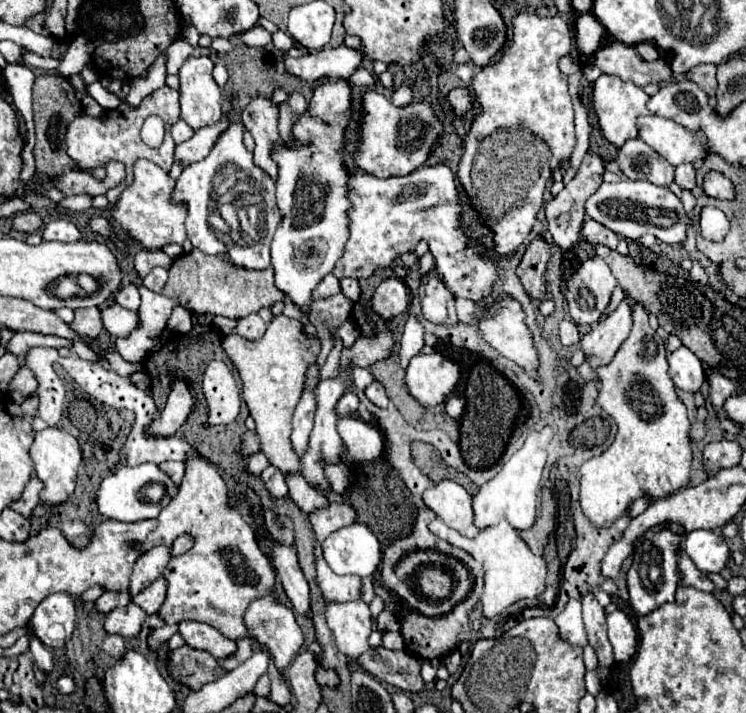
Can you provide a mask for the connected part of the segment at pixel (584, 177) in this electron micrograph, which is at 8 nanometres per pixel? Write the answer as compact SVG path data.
M587 154L581 162L581 168L579 172L575 174L575 178L565 184L565 188L547 204L547 224L549 224L549 232L553 236L553 240L563 248L571 248L575 242L579 242L581 238L581 226L583 226L583 220L585 220L585 200L599 188L601 184L601 178L603 176L603 162L597 154Z

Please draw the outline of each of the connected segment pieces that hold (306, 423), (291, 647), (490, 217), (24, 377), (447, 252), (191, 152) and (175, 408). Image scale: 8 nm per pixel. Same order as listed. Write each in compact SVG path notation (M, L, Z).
M317 362L307 368L307 380L301 394L301 400L293 414L293 434L291 442L295 452L301 456L307 450L309 434L313 430L313 416L315 416L315 386L319 384L319 366Z
M267 594L265 598L255 598L249 608L243 614L243 624L249 630L249 636L259 644L259 646L267 646L275 668L283 674L283 670L291 664L291 660L295 658L295 654L301 650L304 643L304 635L299 624L295 622L295 614L291 608L287 608L279 598L275 598L273 594Z
M517 14L513 18L513 38L511 38L511 44L507 46L507 50L503 52L501 60L495 62L495 64L489 64L489 66L483 66L475 76L473 76L473 94L475 94L475 100L479 102L481 110L477 112L473 124L471 124L471 132L467 134L465 138L465 150L463 150L463 156L461 156L461 162L459 162L459 172L457 172L457 178L459 182L463 184L465 192L469 194L471 198L471 204L481 212L481 220L495 232L495 248L497 248L497 254L499 256L507 256L507 254L513 254L517 250L517 246L529 236L529 232L533 230L533 224L535 224L535 216L543 204L543 190L545 190L545 178L541 174L541 170L549 170L547 162L551 162L551 158L554 159L556 164L562 163L568 160L575 148L575 128L573 128L573 104L571 104L571 96L567 92L567 76L561 74L557 62L561 56L569 54L571 52L571 30L569 26L559 18L559 16L553 16L553 18L543 18L543 16L537 16L537 14Z
M21 366L19 372L13 376L13 380L9 382L9 396L15 402L23 402L27 396L31 396L37 390L37 382L35 382L35 374L31 374L31 370L27 366Z
M423 166L407 176L391 176L387 180L375 178L359 168L347 170L347 176L351 236L345 244L343 256L333 268L333 274L339 280L345 276L357 280L369 278L375 270L389 268L395 258L399 258L403 252L415 250L415 246L425 240L429 244L429 252L433 254L435 272L455 298L471 298L473 302L481 302L491 294L497 280L497 264L495 260L485 258L487 248L479 240L469 246L469 238L461 230L459 220L463 204L449 166Z
M221 118L219 122L215 122L215 126L205 126L203 130L197 130L193 134L193 138L177 144L175 160L181 162L183 166L203 160L209 154L211 146L215 146L215 142L219 140L219 134L223 134L223 130L227 130L227 126L229 126L229 120Z
M183 380L173 382L167 406L159 414L159 418L147 428L147 434L151 434L151 436L173 436L175 430L187 420L193 404L195 404L195 398L191 396L189 384Z

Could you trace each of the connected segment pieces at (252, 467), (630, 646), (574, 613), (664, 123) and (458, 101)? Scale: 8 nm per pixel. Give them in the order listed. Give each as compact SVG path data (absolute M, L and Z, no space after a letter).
M257 452L257 454L253 454L249 460L247 460L247 466L245 466L245 470L249 472L249 474L253 474L253 476L259 476L265 468L269 466L269 460L267 460L267 456L263 454L263 452Z
M615 610L611 614L607 614L607 634L609 634L609 642L613 646L613 654L617 662L629 662L635 652L637 652L637 630L635 624L631 622L631 618L621 612Z
M571 600L563 608L563 612L555 618L555 624L559 628L559 636L565 642L571 642L573 646L587 646L587 632L581 618L581 602Z
M641 116L637 126L639 138L673 166L707 156L707 140L699 130L691 134L673 120L659 116Z
M455 88L449 92L449 102L451 102L451 108L455 114L463 116L465 112L469 112L469 106L471 106L471 94L467 88Z

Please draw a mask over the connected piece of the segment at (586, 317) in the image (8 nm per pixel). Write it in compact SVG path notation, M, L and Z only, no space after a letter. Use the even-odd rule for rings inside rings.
M597 254L579 262L565 278L565 300L575 324L595 324L609 304L617 280Z

